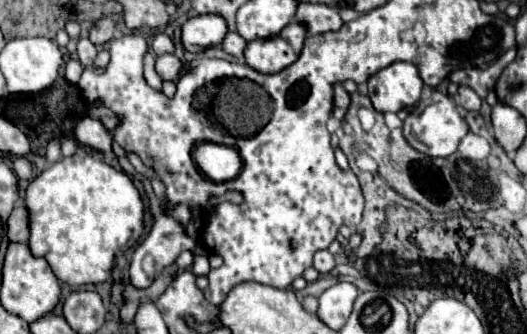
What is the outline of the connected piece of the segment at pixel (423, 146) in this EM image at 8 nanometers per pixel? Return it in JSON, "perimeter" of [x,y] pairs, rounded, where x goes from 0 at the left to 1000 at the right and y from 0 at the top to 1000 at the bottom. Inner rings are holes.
{"perimeter":[[[827,278],[827,302],[808,320],[808,302],[797,302],[789,314],[789,332],[778,338],[767,356],[767,410],[770,422],[789,440],[797,458],[808,458],[816,470],[850,470],[869,446],[869,428],[888,398],[888,368],[880,362],[877,338],[865,326],[854,290]]]}

